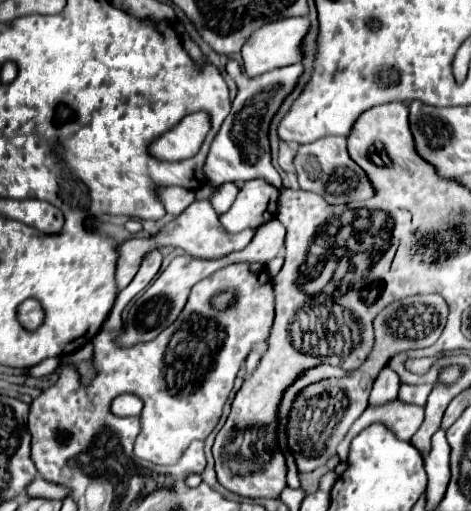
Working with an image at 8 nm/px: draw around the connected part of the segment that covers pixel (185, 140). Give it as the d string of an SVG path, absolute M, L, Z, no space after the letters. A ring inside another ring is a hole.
M204 111L190 113L154 141L150 153L162 161L180 161L194 157L200 150L210 129L210 116Z

